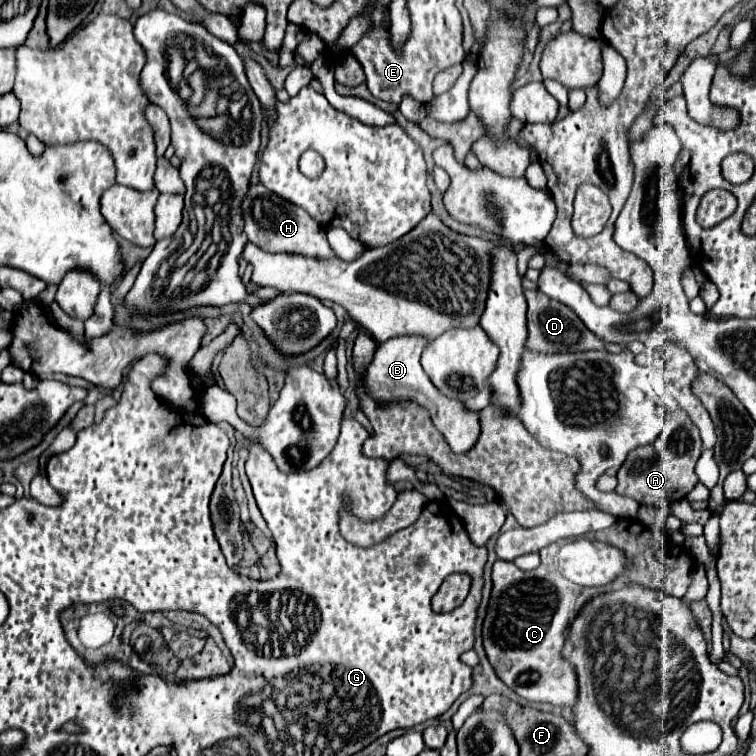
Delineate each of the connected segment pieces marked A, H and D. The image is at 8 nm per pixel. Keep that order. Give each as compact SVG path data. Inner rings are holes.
M679 408L677 414L667 414L663 432L649 446L641 446L633 450L625 464L617 472L617 492L629 498L635 498L639 504L647 506L665 506L685 498L693 486L699 482L695 474L695 462L703 452L699 428L691 422L691 418Z
M263 184L249 188L243 202L243 214L245 214L245 234L249 236L249 242L257 244L265 252L301 254L315 260L329 260L335 256L335 252L327 242L325 230L319 226L319 222L313 220L303 208L269 192Z
M527 290L525 292L529 312L527 312L527 328L529 328L529 338L527 338L527 348L533 348L537 352L577 352L577 350L599 350L605 346L603 340L597 340L593 332L581 324L581 318L567 308L565 304L545 296L539 290Z

